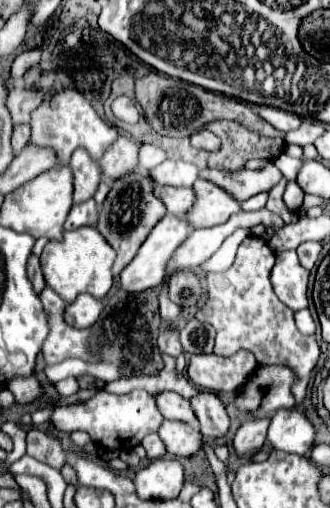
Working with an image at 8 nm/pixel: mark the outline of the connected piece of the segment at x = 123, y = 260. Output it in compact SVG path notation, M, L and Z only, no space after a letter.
M128 174L112 184L110 194L106 196L106 202L100 210L98 230L106 238L106 242L116 250L116 260L112 266L114 278L118 280L118 274L130 264L130 260L136 256L138 248L150 234L150 230L158 224L158 220L166 214L164 204L152 194L152 180L146 174Z

